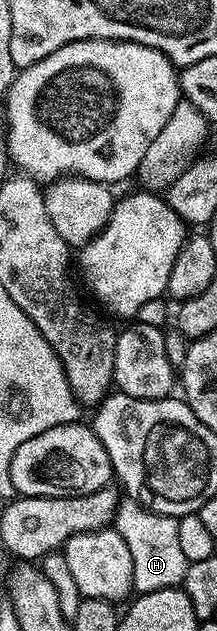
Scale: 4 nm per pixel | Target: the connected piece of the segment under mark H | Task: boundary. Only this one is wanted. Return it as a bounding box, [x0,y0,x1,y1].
[114,500,190,595]

